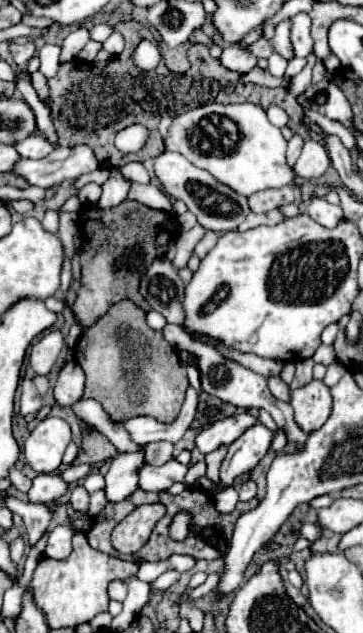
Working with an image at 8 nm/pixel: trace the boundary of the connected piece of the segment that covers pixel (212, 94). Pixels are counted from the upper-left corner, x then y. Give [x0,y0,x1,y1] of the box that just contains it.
[48,21,304,169]

